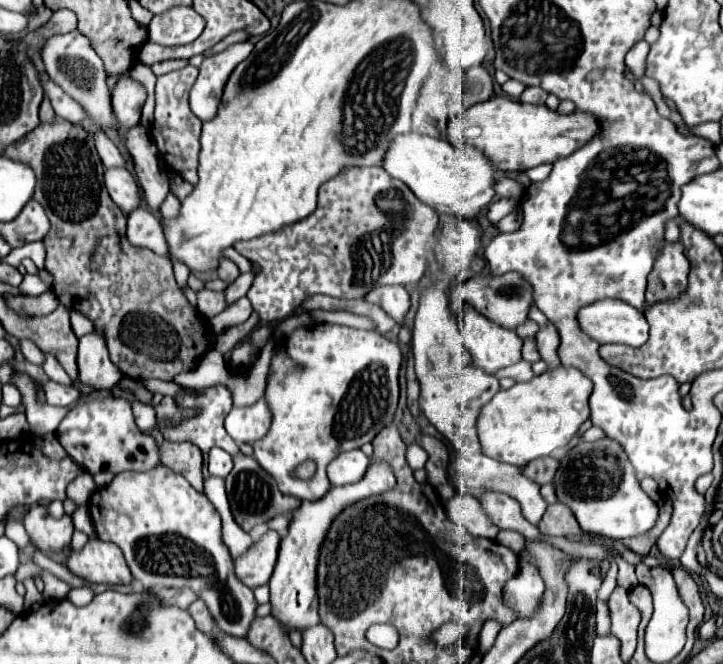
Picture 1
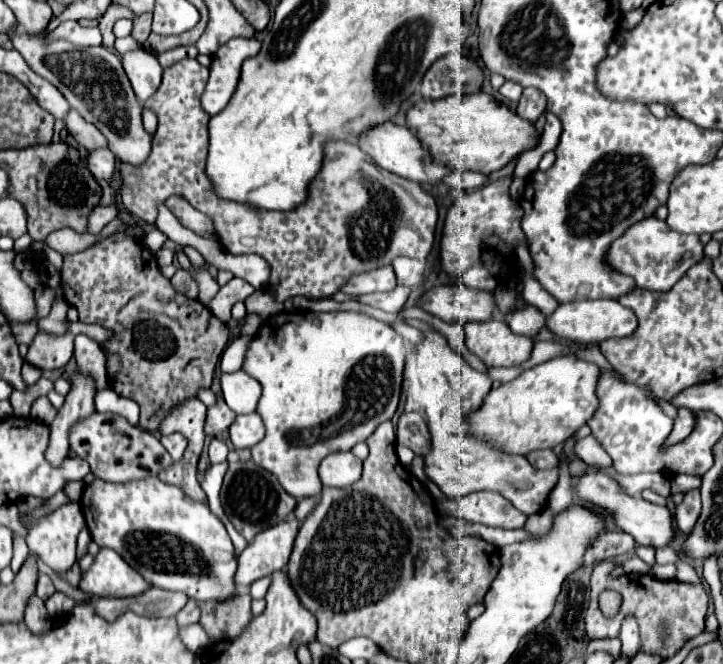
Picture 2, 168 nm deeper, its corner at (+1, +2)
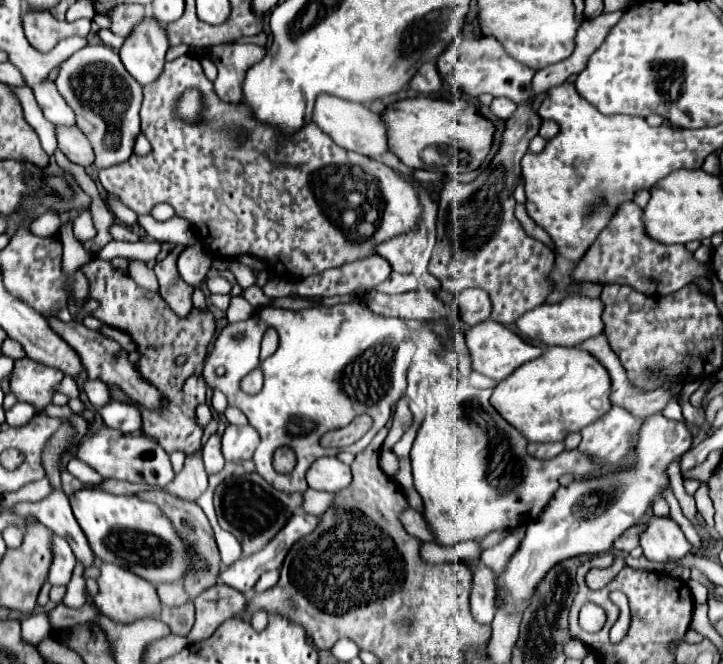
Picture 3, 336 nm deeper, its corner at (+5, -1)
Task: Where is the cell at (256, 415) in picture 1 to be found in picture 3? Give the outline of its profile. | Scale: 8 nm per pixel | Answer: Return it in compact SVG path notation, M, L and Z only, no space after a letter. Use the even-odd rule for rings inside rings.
M228 425L222 435L222 455L226 461L246 461L252 459L256 447L260 443L260 437L254 427L236 427Z

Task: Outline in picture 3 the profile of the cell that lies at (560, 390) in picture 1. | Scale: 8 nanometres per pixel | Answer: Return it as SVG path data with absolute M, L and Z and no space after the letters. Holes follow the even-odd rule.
M548 347L538 359L532 359L530 363L518 367L512 375L508 375L504 381L500 381L494 387L492 393L492 405L496 411L518 431L526 435L528 441L564 441L564 437L572 431L580 431L582 427L590 425L598 417L610 411L610 391L612 391L612 381L608 371L598 363L598 359L592 359L586 351L580 347Z

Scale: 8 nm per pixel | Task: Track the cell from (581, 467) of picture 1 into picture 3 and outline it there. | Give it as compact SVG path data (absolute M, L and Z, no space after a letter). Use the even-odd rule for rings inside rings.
M650 517L648 529L640 537L644 557L650 561L682 561L692 553L692 545L670 517Z

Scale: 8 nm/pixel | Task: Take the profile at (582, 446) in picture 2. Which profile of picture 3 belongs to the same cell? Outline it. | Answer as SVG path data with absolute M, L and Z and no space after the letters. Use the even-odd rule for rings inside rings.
M456 379L456 387L432 387L426 395L426 415L414 439L410 461L414 487L424 503L422 517L438 545L448 547L464 541L480 541L492 531L530 523L556 493L560 475L572 473L576 479L584 479L598 473L598 465L592 465L578 449L562 451L552 459L530 457L526 451L528 439L524 439L516 427L502 421L500 413L490 405L490 395L492 389L470 387L466 379Z

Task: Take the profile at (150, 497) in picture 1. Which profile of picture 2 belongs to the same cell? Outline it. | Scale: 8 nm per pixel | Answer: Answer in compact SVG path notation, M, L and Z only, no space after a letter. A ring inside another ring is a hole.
M158 476L124 484L96 478L84 488L80 502L92 540L100 548L116 550L148 584L184 592L198 602L224 602L238 594L232 540L206 502L190 500L180 488L164 484Z

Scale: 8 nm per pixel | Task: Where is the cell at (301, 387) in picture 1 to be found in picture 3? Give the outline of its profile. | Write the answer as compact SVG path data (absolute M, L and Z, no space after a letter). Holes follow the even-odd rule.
M338 303L334 307L312 307L312 309L300 309L300 311L292 311L292 309L274 309L274 307L264 307L254 311L254 315L246 321L240 323L228 323L214 339L214 347L212 351L206 355L204 359L204 381L210 389L218 389L226 395L228 403L232 403L234 407L238 407L250 421L250 425L260 433L260 447L254 453L254 463L256 463L256 471L276 489L286 491L286 493L294 493L300 491L304 493L308 489L306 485L306 471L308 467L322 455L336 455L336 449L324 449L320 447L320 437L326 431L334 431L334 429L342 429L346 427L356 415L360 413L368 413L374 419L372 429L358 441L352 443L348 447L350 453L360 453L376 435L376 431L380 431L390 415L392 415L392 406L396 401L404 395L406 391L406 373L414 355L414 343L410 339L412 331L408 329L408 323L402 319L394 319L394 317L380 317L376 313L372 313L368 307L364 307L362 303ZM266 327L274 327L280 335L280 345L276 349L274 355L270 355L268 359L260 361L260 341L262 335L266 331ZM236 333L244 333L244 339L234 339ZM216 367L224 367L226 375L224 377L216 377L214 369ZM254 367L260 367L264 371L264 387L258 395L248 395L240 389L240 381L242 377L252 371ZM278 447L292 447L296 451L298 463L296 469L288 475L280 475L274 471L272 467L272 453Z

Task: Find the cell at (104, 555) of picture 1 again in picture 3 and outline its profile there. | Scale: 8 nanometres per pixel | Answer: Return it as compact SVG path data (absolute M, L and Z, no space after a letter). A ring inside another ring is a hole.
M102 563L98 585L100 585L100 593L94 597L94 603L106 617L110 617L116 623L134 623L138 619L146 619L146 617L154 619L160 615L162 607L156 587L122 567L114 567L112 563Z

